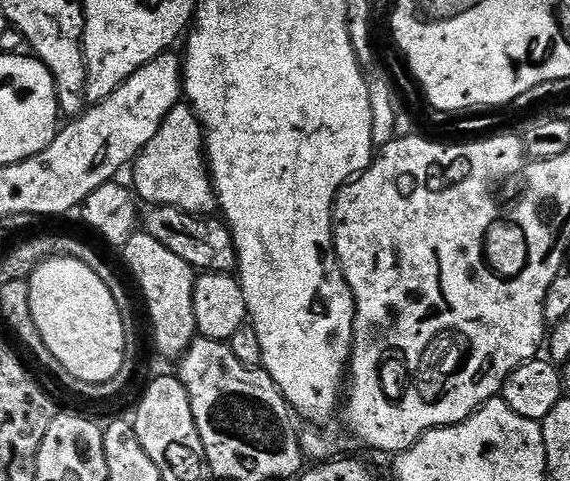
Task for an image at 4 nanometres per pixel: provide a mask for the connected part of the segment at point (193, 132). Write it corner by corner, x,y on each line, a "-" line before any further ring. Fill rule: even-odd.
179,103
168,111
160,123
160,131
152,135
152,143
144,146
133,162
133,169
132,188
144,201
158,201
154,203
170,205
183,213
210,215
215,212
216,194
204,152
204,130
190,104

